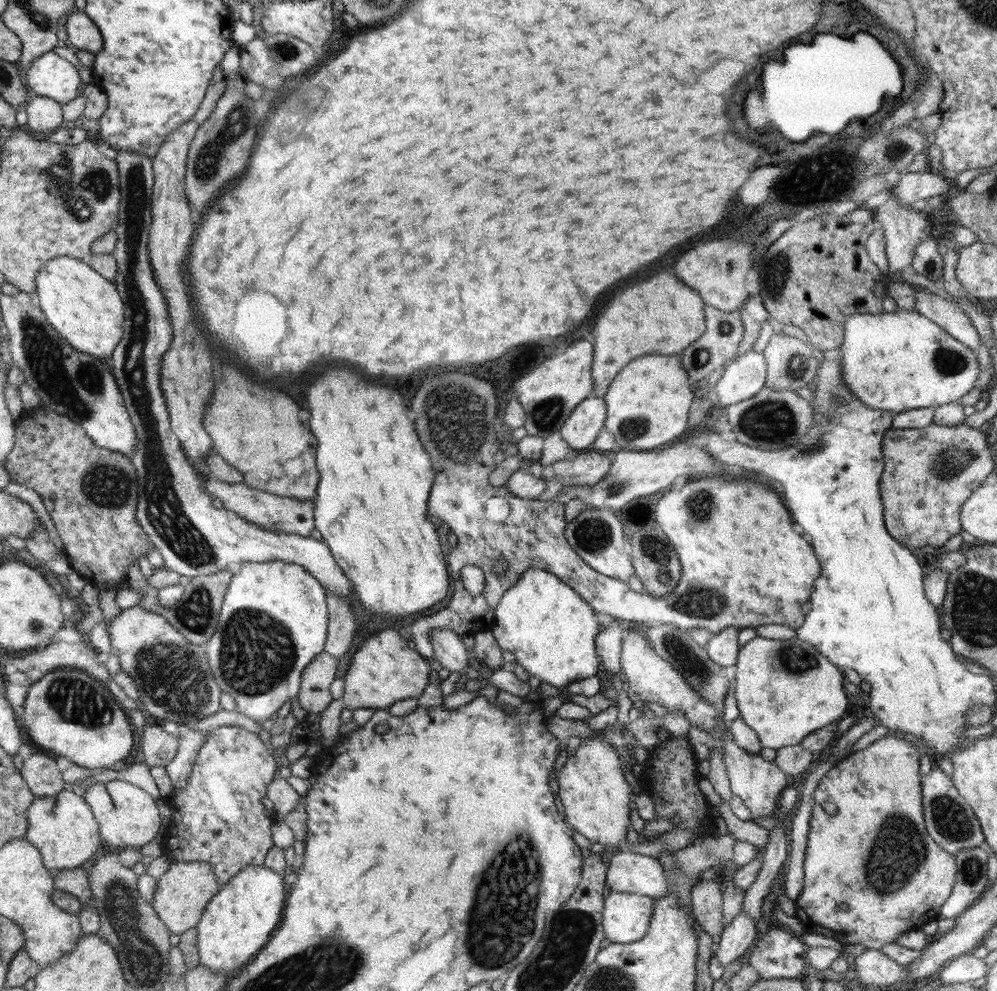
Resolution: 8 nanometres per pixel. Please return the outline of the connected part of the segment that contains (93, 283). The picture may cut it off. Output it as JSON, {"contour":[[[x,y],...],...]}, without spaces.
{"contour":[[[56,256],[44,263],[34,282],[37,286],[35,301],[40,306],[46,320],[74,350],[103,360],[111,356],[124,332],[124,301],[114,283],[100,276],[89,264],[68,256]]]}

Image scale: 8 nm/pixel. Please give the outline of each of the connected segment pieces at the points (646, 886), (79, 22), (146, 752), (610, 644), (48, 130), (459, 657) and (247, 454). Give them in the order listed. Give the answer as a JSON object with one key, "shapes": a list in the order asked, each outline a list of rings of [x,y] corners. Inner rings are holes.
{"shapes":[[[[618,851],[610,858],[605,876],[611,892],[630,892],[653,899],[663,897],[670,888],[664,867],[656,857]]],[[[84,11],[71,12],[63,22],[68,35],[67,45],[94,55],[102,51],[104,40],[101,32]]],[[[158,724],[144,727],[142,732],[142,754],[148,767],[166,767],[176,757],[179,740]]],[[[618,620],[610,624],[601,624],[600,634],[597,636],[597,653],[604,672],[622,676],[621,672],[621,652],[622,643],[630,628]]],[[[46,96],[32,97],[24,108],[27,112],[28,128],[37,136],[49,136],[66,124],[63,120],[62,105]]],[[[434,629],[429,634],[432,655],[450,672],[462,672],[470,667],[468,649],[453,630]]],[[[234,362],[222,364],[220,372],[222,380],[216,384],[214,396],[202,416],[204,430],[213,440],[215,452],[244,474],[244,484],[278,496],[314,502],[318,486],[314,464],[316,438],[298,420],[298,404],[280,390],[252,380]],[[290,458],[304,460],[302,476],[290,478],[286,474],[282,466]]]]}

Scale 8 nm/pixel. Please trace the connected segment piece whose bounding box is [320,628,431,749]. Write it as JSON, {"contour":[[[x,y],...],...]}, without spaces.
{"contour":[[[383,629],[370,633],[348,666],[344,676],[344,694],[332,702],[321,712],[320,732],[323,748],[332,747],[342,739],[340,722],[342,710],[357,708],[387,709],[394,702],[405,698],[418,698],[428,685],[430,661],[418,654],[416,648],[408,647],[408,643],[400,638],[398,631]]]}

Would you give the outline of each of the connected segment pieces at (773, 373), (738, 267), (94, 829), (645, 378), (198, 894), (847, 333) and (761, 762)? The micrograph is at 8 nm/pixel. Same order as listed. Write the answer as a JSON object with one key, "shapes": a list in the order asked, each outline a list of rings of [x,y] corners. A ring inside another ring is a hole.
{"shapes":[[[[776,331],[762,354],[767,364],[765,388],[797,393],[817,376],[820,363],[812,348],[798,338],[788,338]]],[[[722,238],[722,240],[710,240],[694,246],[684,252],[676,264],[674,274],[702,297],[704,304],[708,304],[720,311],[738,311],[741,304],[747,298],[746,275],[752,265],[750,259],[753,246],[748,241],[740,241],[738,238]]],[[[62,790],[55,797],[36,797],[27,810],[27,833],[25,838],[41,854],[43,864],[49,871],[76,867],[86,868],[103,846],[99,824],[90,806],[73,791]]],[[[642,355],[626,363],[604,396],[606,429],[621,449],[652,451],[684,434],[694,394],[677,355]]],[[[173,861],[167,872],[157,880],[151,905],[160,920],[168,927],[168,930],[172,934],[181,935],[200,922],[206,905],[219,889],[217,876],[212,872],[210,864],[206,864],[206,862]]],[[[898,309],[897,312],[884,312],[878,315],[849,315],[842,328],[842,380],[860,402],[874,410],[898,413],[912,408],[956,403],[977,385],[978,374],[981,371],[976,352],[916,310]]],[[[726,736],[722,744],[722,757],[726,765],[731,792],[740,797],[751,812],[752,820],[760,822],[761,818],[774,816],[778,808],[778,800],[784,788],[788,787],[789,777],[773,762],[764,760],[759,754],[750,754],[739,748],[732,739],[732,736]]]]}

